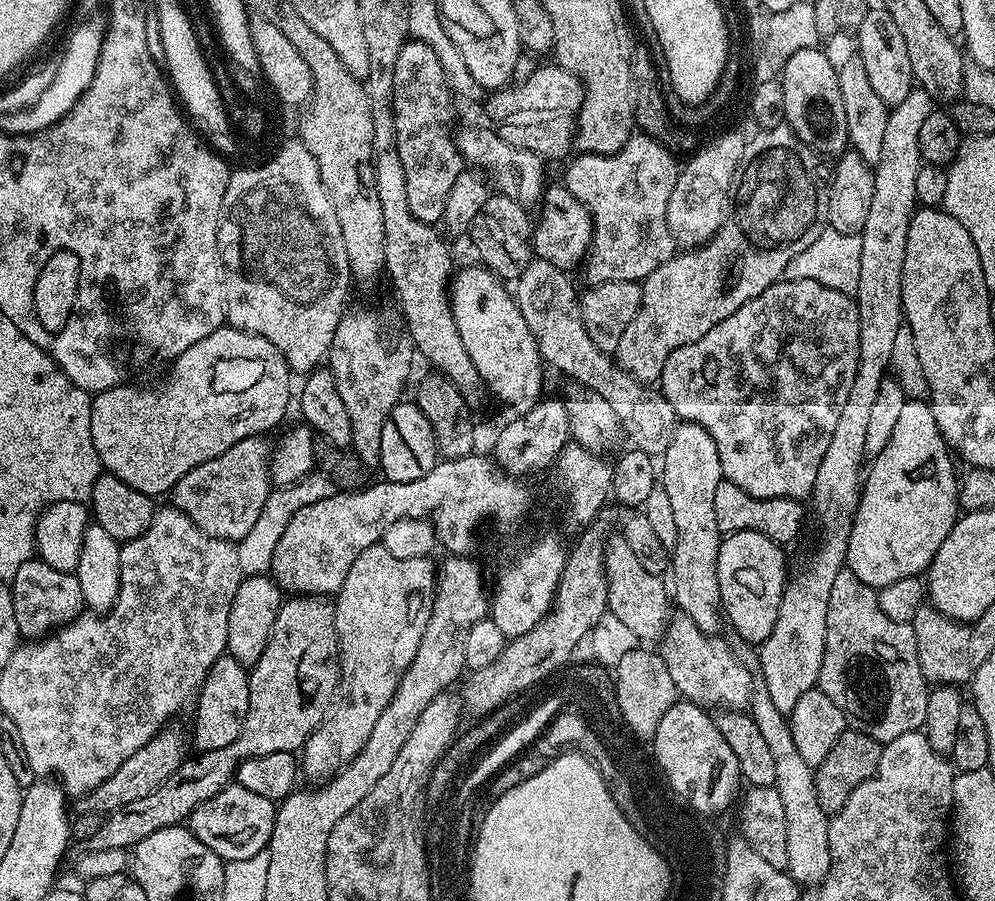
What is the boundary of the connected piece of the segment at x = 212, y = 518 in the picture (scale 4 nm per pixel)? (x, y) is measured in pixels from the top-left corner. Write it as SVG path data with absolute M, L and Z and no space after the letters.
M264 436L242 438L242 442L234 442L226 454L218 454L218 458L210 458L210 462L202 462L202 466L194 466L190 474L182 474L170 493L171 507L176 508L198 530L210 534L210 538L239 542L250 534L254 522L258 522L258 514L262 514L262 506L266 506L268 493L274 485L270 475L270 461L273 449L268 448Z

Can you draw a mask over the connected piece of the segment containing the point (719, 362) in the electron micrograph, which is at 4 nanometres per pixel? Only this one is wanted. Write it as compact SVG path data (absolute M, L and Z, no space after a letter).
M783 278L771 284L758 298L746 302L730 318L718 322L714 330L702 334L698 342L690 342L670 354L666 358L666 366L662 370L658 387L663 392L666 402L674 406L677 417L689 424L702 426L714 438L714 446L718 446L718 462L723 479L734 482L734 486L742 486L746 494L754 494L754 498L782 498L789 496L798 501L811 497L812 487L818 478L818 466L822 466L822 458L830 447L830 438L834 434L838 414L842 414L842 406L846 402L846 394L850 394L850 386L854 386L854 374L858 370L858 310L853 297L842 294L830 286L822 286L817 280L785 280Z

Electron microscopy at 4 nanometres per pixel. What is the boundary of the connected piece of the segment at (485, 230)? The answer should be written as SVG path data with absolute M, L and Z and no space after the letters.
M499 194L489 195L488 201L482 206L482 210L478 210L478 214L474 214L474 222L470 226L470 237L472 236L472 244L476 247L477 254L480 255L479 263L496 273L505 282L516 281L522 274L522 270L526 270L528 263L534 259L532 250L533 221L530 216L528 220L528 215L530 215L529 209L523 208L517 200Z

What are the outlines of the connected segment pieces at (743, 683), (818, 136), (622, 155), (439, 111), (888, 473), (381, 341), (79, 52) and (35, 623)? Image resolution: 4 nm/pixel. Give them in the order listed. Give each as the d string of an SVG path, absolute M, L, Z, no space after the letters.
M680 614L669 623L658 644L660 657L674 678L677 693L705 710L744 710L751 705L753 673L736 657L732 645L716 634L703 632L689 616Z
M823 47L798 50L798 54L790 54L790 58L783 61L784 73L778 76L782 86L782 95L786 97L786 124L792 133L808 145L813 152L836 158L849 147L848 127L846 126L846 106L842 106L842 90L838 86L840 77L837 65L823 52Z
M633 134L620 152L609 156L586 152L575 158L577 160L565 170L562 183L592 213L592 245L588 247L588 255L582 264L584 276L589 280L587 283L595 286L605 284L607 280L643 282L658 270L658 266L662 266L662 262L678 252L678 245L666 222L666 206L678 175L677 157L654 138Z
M409 38L398 53L398 62L394 66L392 113L396 131L396 153L406 174L406 198L410 201L410 211L423 224L433 226L443 221L446 198L450 198L450 190L454 187L458 174L466 168L466 161L458 150L453 133L447 132L448 123L452 120L452 100L454 101L454 96L448 87L448 79L434 50L430 50L426 42Z
M905 399L902 411L894 426L894 434L890 434L890 442L877 456L871 457L872 469L867 469L860 489L860 504L852 519L852 529L846 550L846 568L866 586L879 589L890 586L890 582L899 582L902 578L920 576L927 573L932 564L934 554L938 554L938 546L946 542L946 534L956 525L961 515L960 486L958 472L952 465L953 453L938 430L938 422L934 422L934 410L927 399Z
M356 308L353 312L351 309L338 322L338 330L334 330L326 367L334 374L338 394L350 414L351 451L365 466L379 465L382 426L386 426L392 408L401 403L403 396L400 395L412 368L412 356L411 343L404 338L399 340L387 318L376 308Z
M94 10L79 20L68 38L68 44L65 46L59 62L57 60L55 63L51 82L52 92L44 91L33 105L24 109L30 116L30 120L26 122L26 128L35 128L39 132L64 116L77 103L96 73L95 64L100 56L106 28L107 17L102 14L98 16Z
M39 558L30 559L18 566L18 574L14 574L10 587L14 618L18 618L18 630L24 638L43 638L53 630L77 620L86 608L82 598L82 586L76 575L54 570L54 566L46 566L46 562Z

